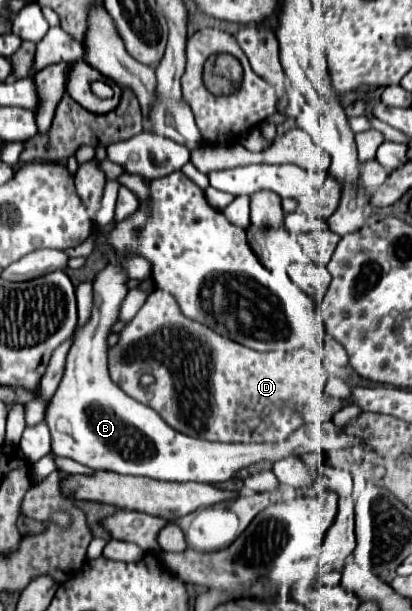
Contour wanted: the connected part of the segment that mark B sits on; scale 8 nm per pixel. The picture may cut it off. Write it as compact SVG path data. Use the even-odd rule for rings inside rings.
M118 261L108 263L94 279L94 309L90 319L76 329L72 347L66 355L64 375L56 389L56 393L50 397L50 403L46 407L46 425L50 429L52 437L52 453L60 457L70 457L90 469L106 469L122 475L142 475L152 477L160 481L200 481L200 483L222 483L232 479L240 469L250 467L260 461L278 461L288 455L304 455L314 453L316 445L308 435L306 427L296 429L288 439L278 443L212 443L204 439L188 437L170 425L150 407L142 405L140 401L128 397L112 379L108 373L108 335L114 323L118 323L122 301L128 293L128 273Z

